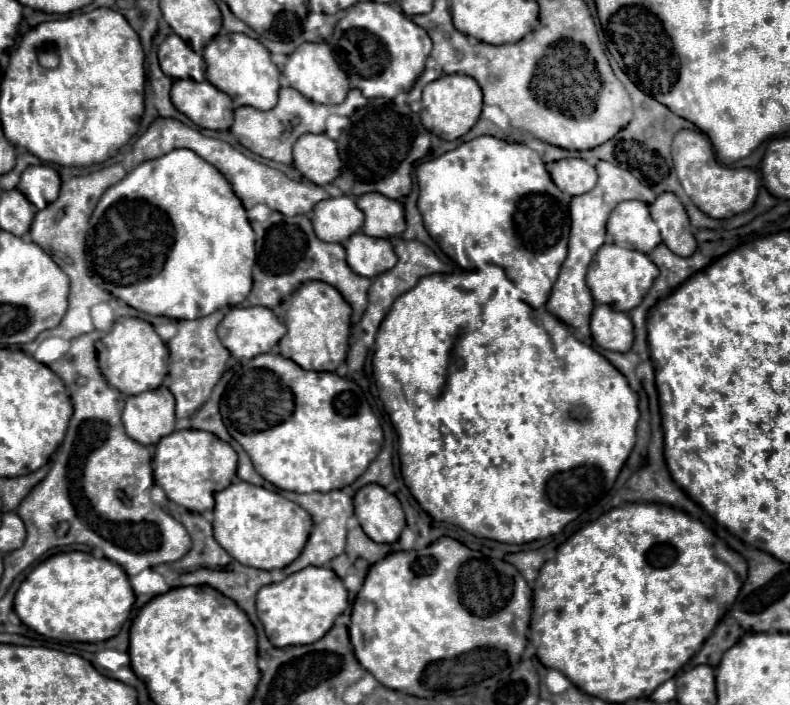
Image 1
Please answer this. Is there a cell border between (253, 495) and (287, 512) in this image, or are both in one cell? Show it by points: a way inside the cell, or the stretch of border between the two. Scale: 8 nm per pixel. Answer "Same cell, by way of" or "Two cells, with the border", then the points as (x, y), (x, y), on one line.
Same cell, by way of (251, 497), (261, 512)

